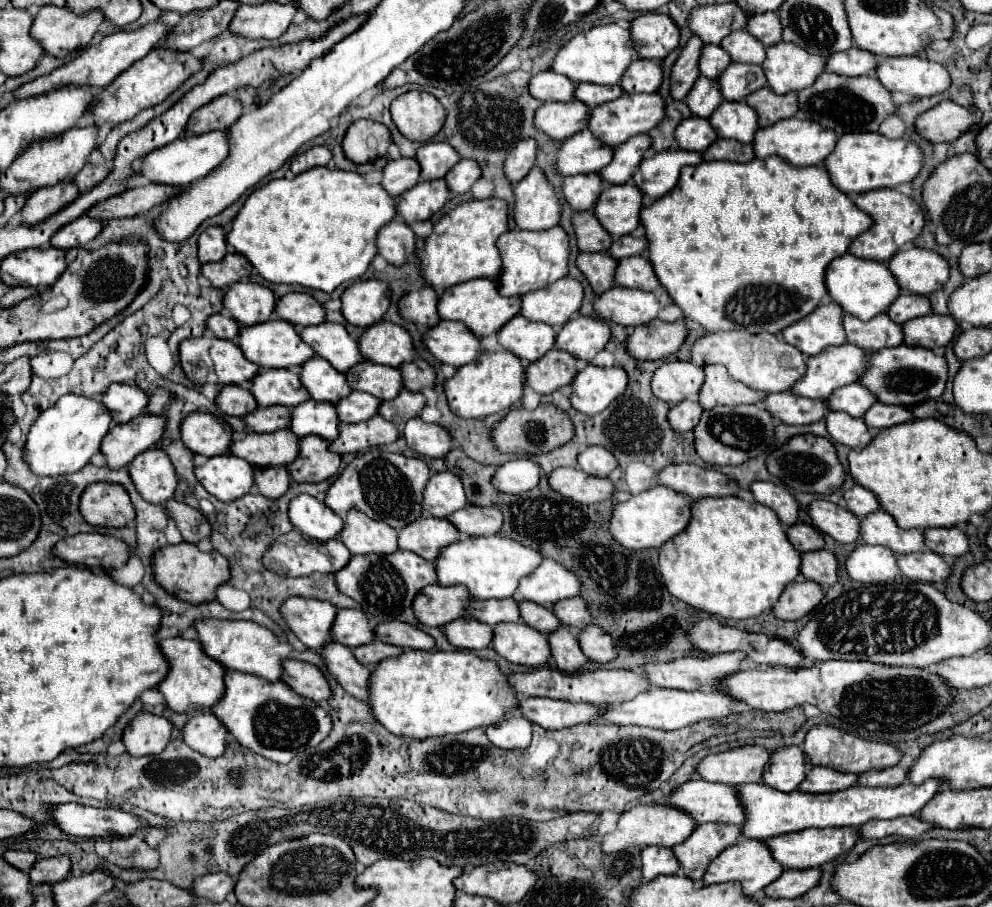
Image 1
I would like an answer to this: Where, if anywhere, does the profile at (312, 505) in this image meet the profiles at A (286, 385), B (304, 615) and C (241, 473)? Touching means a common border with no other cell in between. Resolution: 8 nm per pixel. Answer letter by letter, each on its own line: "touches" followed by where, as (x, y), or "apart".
A: apart
B: apart
C: apart

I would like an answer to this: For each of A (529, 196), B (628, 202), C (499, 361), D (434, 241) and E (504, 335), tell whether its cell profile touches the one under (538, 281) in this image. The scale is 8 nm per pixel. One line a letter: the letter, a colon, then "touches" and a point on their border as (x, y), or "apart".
A: touches (539, 229)
B: apart
C: apart
D: touches (499, 252)
E: apart

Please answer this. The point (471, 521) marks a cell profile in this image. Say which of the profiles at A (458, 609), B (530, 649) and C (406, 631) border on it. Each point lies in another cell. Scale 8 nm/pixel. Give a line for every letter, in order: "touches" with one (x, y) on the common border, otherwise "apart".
A: apart
B: apart
C: apart

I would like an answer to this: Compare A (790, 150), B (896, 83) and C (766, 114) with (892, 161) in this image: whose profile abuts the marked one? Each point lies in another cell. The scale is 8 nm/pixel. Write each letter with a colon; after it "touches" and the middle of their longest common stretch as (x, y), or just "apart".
A: touches (833, 149)
B: apart
C: apart

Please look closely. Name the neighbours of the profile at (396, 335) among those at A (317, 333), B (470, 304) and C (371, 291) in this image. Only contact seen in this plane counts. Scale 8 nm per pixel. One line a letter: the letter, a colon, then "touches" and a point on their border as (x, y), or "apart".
A: touches (360, 350)
B: apart
C: touches (372, 324)

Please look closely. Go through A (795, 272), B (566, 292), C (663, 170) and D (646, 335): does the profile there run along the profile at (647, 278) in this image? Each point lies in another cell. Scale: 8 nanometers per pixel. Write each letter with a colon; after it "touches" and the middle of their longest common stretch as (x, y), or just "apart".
A: touches (654, 270)
B: apart
C: apart
D: apart

